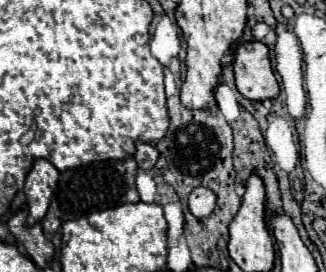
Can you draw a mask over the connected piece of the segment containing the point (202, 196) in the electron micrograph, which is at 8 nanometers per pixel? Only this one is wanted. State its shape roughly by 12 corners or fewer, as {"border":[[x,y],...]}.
{"border":[[196,187],[188,199],[194,217],[208,217],[216,195],[208,187]]}

